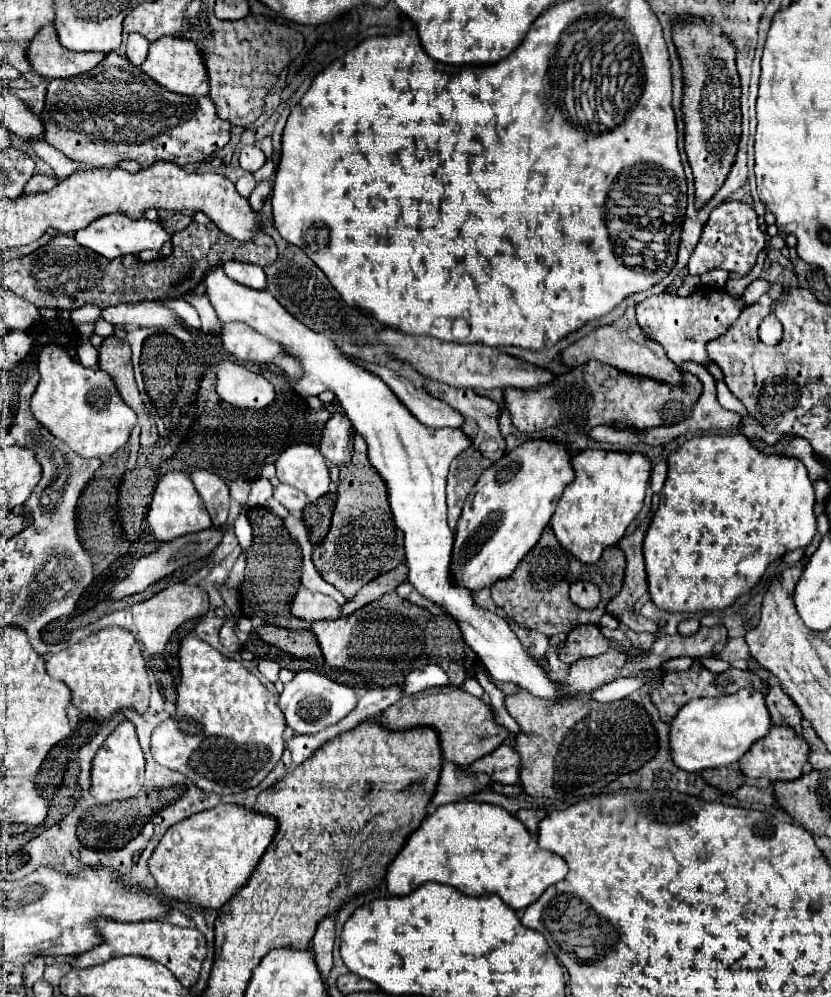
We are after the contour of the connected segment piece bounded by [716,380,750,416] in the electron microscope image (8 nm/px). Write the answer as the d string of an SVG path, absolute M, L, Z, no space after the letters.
M716 380L716 388L718 388L718 402L720 402L722 408L732 410L732 412L736 412L736 414L740 414L740 416L750 416L750 414L746 412L744 404L742 404L732 392L728 392L728 386L726 386L724 380Z

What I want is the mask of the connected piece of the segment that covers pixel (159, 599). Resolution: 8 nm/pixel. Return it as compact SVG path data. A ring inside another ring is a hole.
M176 582L170 584L168 588L164 588L162 592L158 592L156 596L134 604L132 606L132 614L134 614L134 632L136 638L142 642L144 648L148 648L152 654L164 650L166 642L170 640L172 632L184 624L190 618L200 618L208 612L210 608L210 600L208 600L208 592L202 590L200 586L190 586L184 582Z

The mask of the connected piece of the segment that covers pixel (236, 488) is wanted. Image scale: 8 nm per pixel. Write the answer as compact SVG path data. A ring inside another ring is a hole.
M232 482L230 486L230 496L236 502L242 502L242 508L248 512L248 492L250 492L250 484L248 482Z

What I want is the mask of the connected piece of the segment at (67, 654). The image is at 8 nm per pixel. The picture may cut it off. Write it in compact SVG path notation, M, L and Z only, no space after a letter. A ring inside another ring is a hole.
M102 628L86 640L46 658L46 672L62 680L72 692L72 704L96 722L110 720L116 712L134 708L144 714L150 698L144 658L136 638L122 628Z

